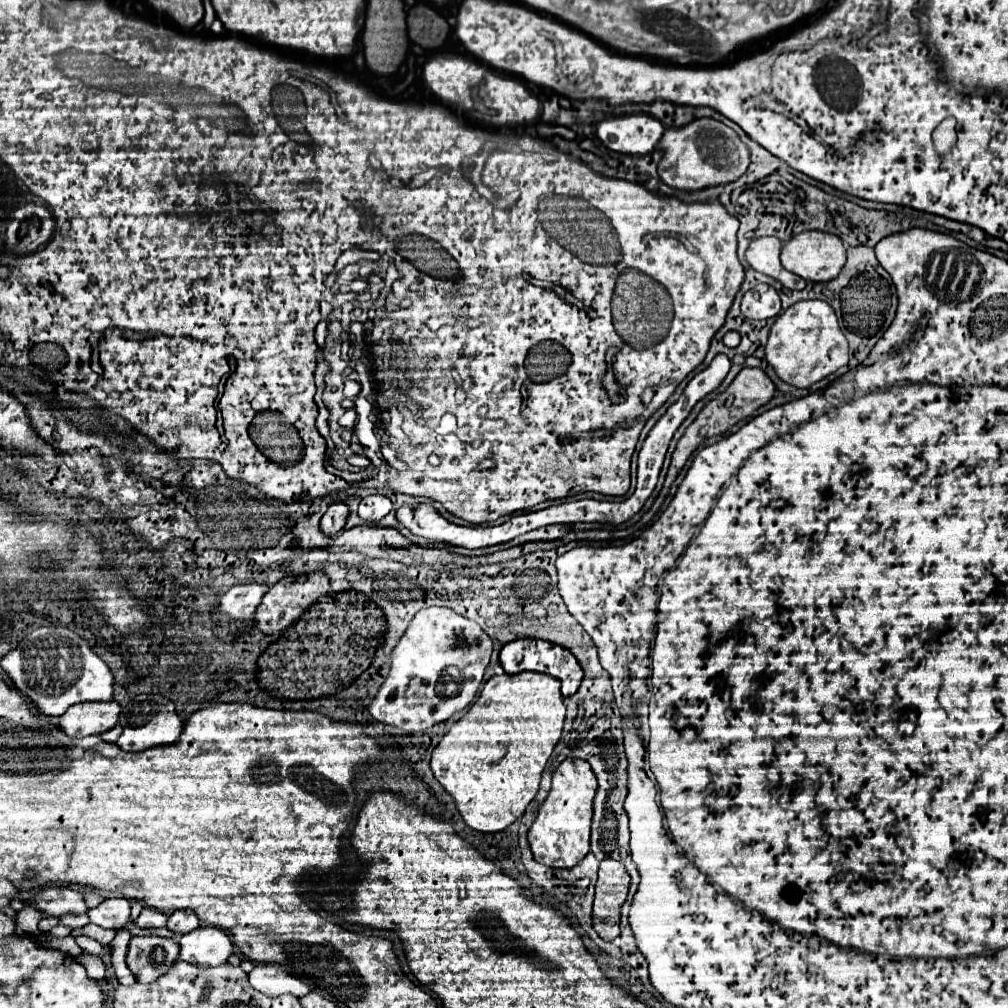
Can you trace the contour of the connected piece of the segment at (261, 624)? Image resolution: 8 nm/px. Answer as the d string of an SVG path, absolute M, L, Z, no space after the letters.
M310 572L302 576L286 576L278 584L272 586L272 590L264 596L264 602L260 604L260 610L256 610L256 624L264 634L278 634L286 630L290 624L294 624L300 614L314 604L320 596L328 594L330 580L324 572Z

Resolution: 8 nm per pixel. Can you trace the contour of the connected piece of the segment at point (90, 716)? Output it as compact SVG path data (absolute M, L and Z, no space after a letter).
M84 702L76 704L60 716L60 728L70 738L84 738L90 734L102 734L116 726L120 704L108 702Z

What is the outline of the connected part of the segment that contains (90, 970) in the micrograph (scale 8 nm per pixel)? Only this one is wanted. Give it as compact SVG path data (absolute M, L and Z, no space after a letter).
M84 952L76 960L86 968L88 978L92 978L92 980L102 980L104 978L104 964L102 964L102 960L98 956Z

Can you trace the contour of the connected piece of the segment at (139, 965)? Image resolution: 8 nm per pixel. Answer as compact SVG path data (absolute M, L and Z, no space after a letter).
M134 936L130 940L126 964L140 984L154 982L172 962L178 960L180 946L174 938Z

